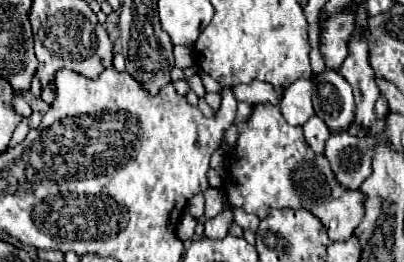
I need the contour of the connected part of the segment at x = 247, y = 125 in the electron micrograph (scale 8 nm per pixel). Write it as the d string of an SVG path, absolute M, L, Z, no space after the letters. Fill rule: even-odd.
M255 105L247 121L237 125L237 141L229 155L231 179L223 183L225 197L231 207L239 207L245 213L269 217L271 209L307 209L325 225L331 241L347 241L365 213L365 195L361 189L347 189L331 171L325 155L317 155L305 141L303 129L289 125L279 107Z

